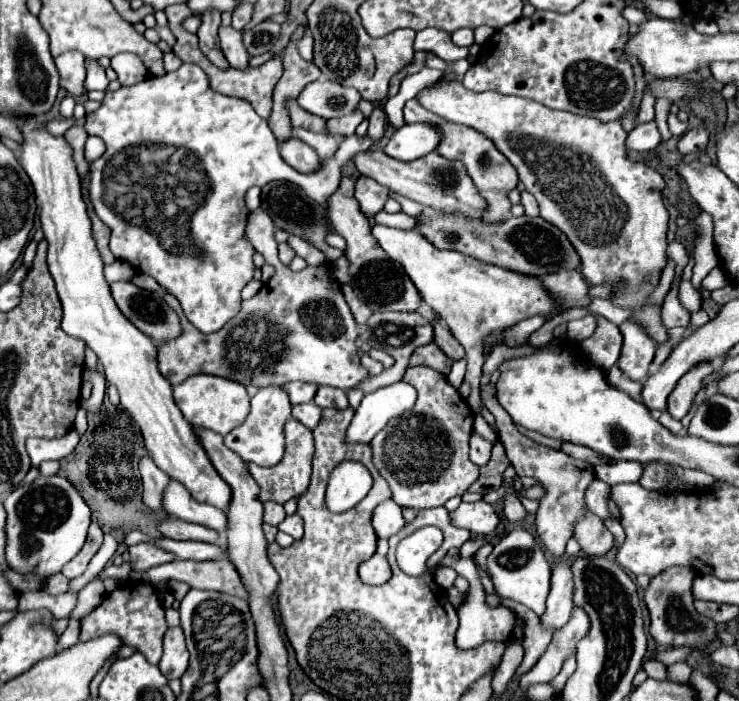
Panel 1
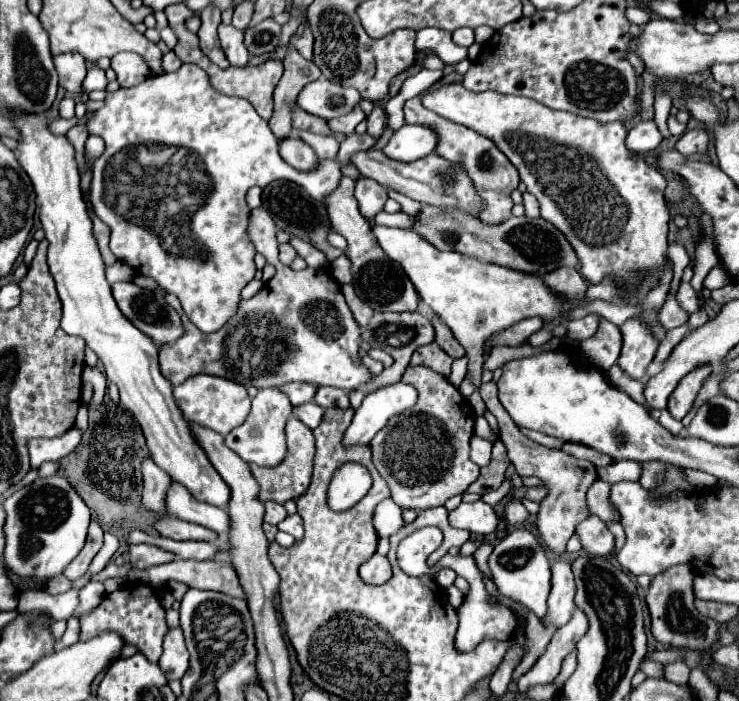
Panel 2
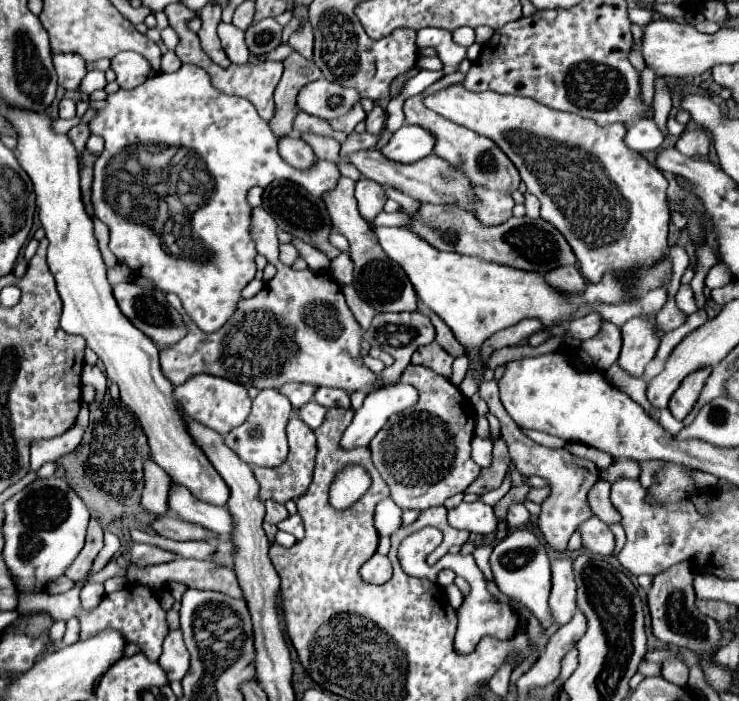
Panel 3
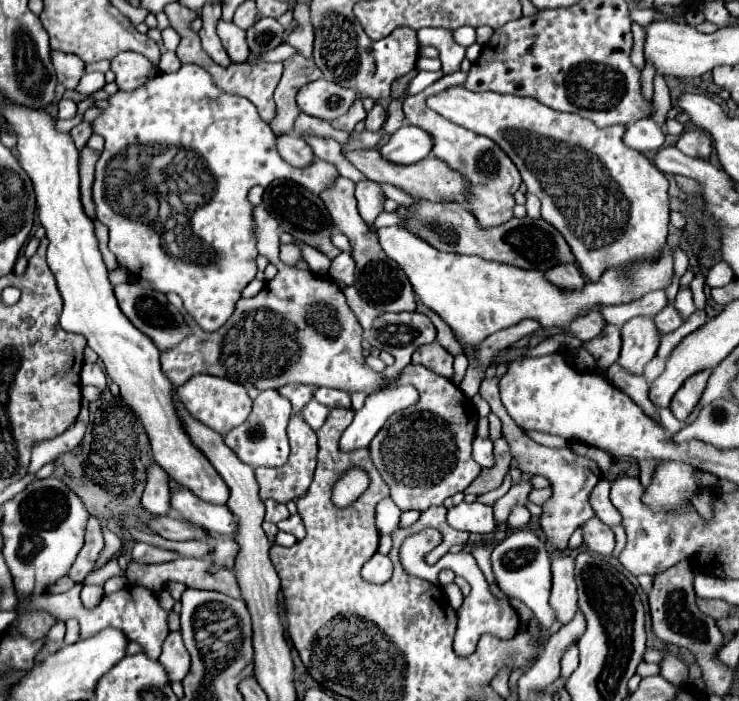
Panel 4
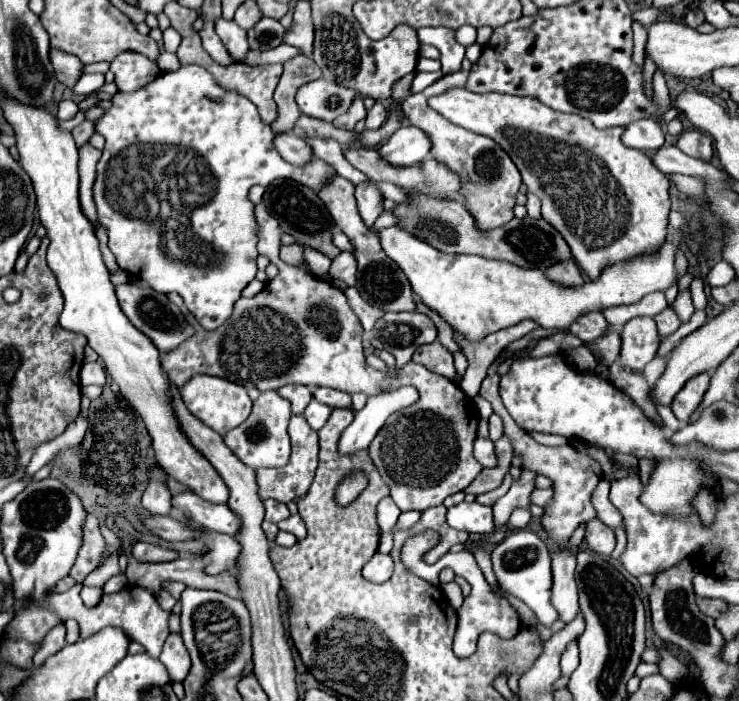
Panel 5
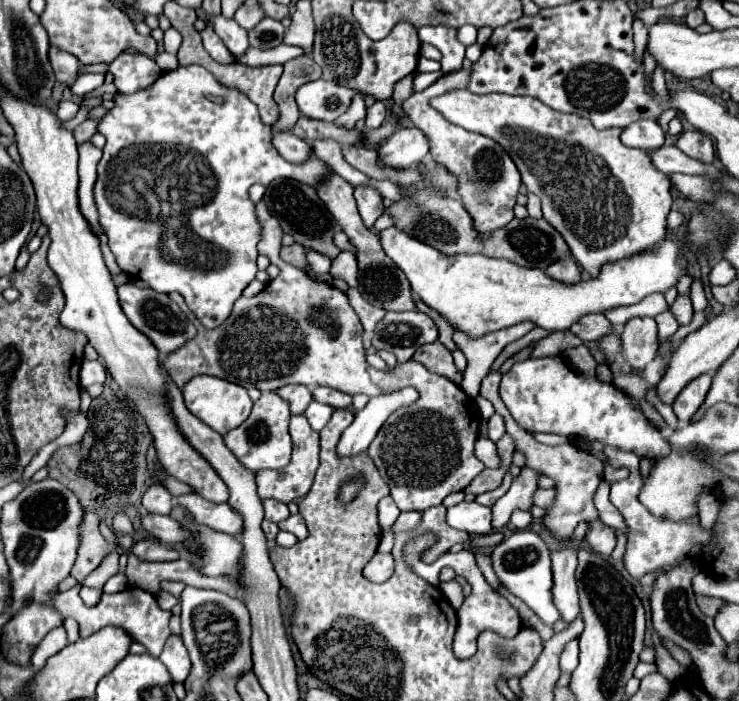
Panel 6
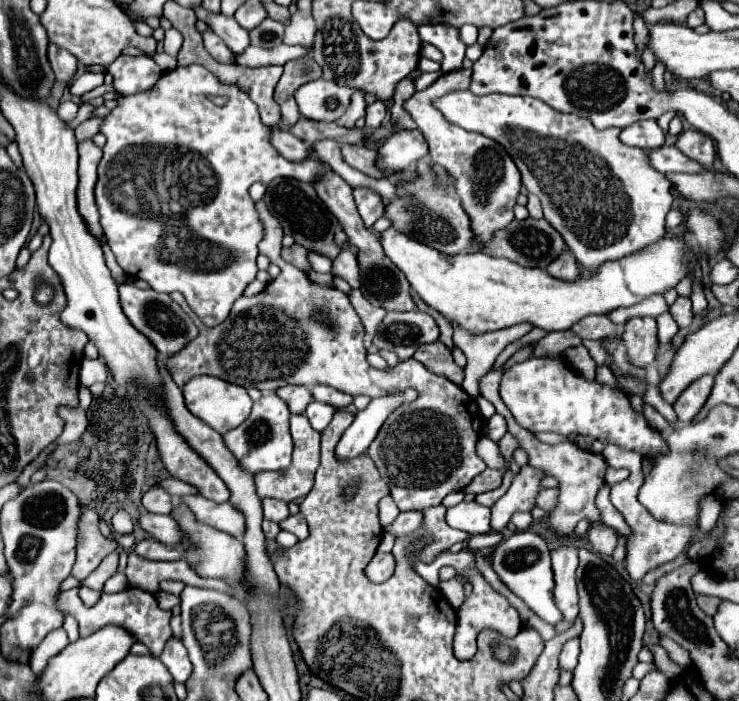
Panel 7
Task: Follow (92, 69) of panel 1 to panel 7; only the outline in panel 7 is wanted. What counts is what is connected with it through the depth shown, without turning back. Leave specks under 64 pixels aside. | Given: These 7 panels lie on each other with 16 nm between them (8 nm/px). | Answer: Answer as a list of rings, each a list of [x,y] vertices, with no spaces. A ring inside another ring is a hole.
[[[86,72],[86,74],[82,74],[82,76],[70,86],[70,92],[72,92],[74,96],[82,96],[82,94],[86,94],[86,92],[102,86],[102,82],[104,82],[104,74]]]

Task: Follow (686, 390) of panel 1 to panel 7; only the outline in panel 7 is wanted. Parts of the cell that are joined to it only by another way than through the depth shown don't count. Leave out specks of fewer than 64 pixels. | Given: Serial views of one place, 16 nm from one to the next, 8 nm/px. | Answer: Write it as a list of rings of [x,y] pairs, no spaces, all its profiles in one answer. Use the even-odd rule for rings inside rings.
[[[702,376],[700,380],[696,380],[696,384],[690,384],[676,400],[674,404],[674,412],[678,416],[680,422],[688,424],[696,414],[698,410],[702,408],[702,404],[706,402],[708,394],[710,394],[710,388],[712,388],[712,376]]]

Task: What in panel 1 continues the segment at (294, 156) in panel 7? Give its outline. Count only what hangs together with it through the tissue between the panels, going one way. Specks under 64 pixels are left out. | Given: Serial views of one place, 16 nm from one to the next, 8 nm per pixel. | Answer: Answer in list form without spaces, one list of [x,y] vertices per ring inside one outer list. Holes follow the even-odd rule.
[[[290,138],[288,142],[284,142],[280,146],[280,156],[286,160],[286,164],[290,164],[294,170],[302,174],[310,174],[320,168],[318,154],[298,138]]]

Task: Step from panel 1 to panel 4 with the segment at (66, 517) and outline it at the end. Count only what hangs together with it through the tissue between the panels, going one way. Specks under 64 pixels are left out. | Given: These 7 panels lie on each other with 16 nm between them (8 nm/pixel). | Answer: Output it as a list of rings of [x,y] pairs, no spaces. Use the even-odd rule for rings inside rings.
[[[60,478],[30,482],[22,492],[2,504],[4,560],[12,572],[16,594],[42,594],[66,574],[84,544],[88,510]]]

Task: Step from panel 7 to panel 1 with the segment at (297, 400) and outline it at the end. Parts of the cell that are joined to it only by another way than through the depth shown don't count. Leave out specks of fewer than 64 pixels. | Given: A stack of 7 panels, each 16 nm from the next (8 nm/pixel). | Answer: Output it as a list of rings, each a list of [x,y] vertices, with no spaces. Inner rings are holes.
[[[292,382],[292,384],[286,384],[284,386],[288,396],[290,396],[290,402],[292,404],[304,404],[304,402],[310,402],[318,390],[316,384],[304,384],[304,382]]]

